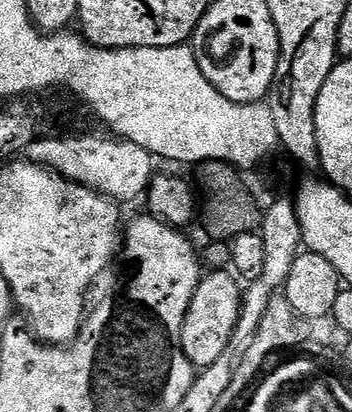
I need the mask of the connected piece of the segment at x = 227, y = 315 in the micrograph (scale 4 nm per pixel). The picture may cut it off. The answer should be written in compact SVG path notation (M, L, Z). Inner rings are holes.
M207 271L196 286L196 294L192 294L192 302L188 306L188 314L184 314L184 326L180 330L182 349L195 369L212 366L212 362L231 351L229 348L238 325L242 294L239 281L229 271Z

